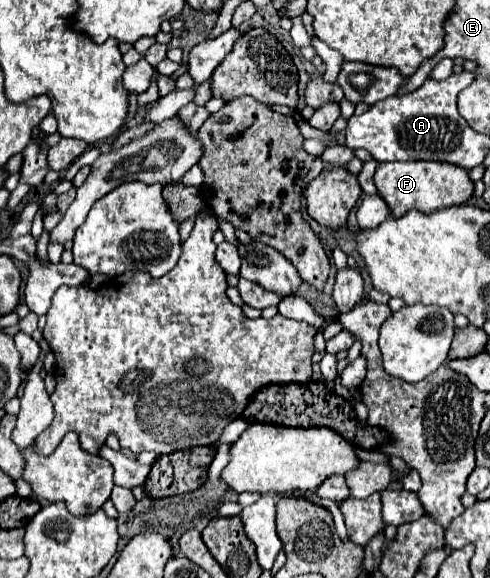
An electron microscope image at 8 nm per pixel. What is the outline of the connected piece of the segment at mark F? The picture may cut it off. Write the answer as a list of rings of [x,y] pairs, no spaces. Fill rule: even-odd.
[[[409,161],[409,163],[379,163],[375,171],[377,193],[385,199],[391,217],[403,217],[411,209],[431,213],[451,205],[463,205],[473,195],[473,181],[463,167],[439,161]]]

